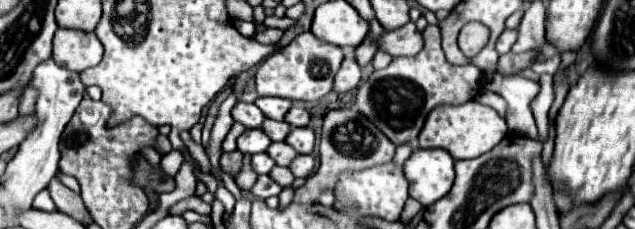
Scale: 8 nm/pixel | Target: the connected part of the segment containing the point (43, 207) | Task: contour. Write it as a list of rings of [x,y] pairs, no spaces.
[[[43,189],[43,191],[35,197],[33,207],[35,207],[35,209],[39,209],[39,211],[45,211],[45,213],[55,213],[55,211],[59,211],[59,209],[57,209],[57,205],[53,203],[53,199],[49,197],[47,189]]]

